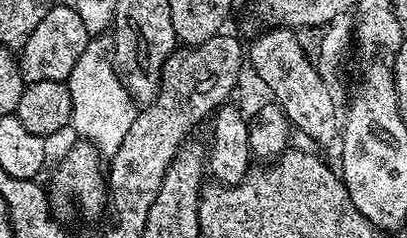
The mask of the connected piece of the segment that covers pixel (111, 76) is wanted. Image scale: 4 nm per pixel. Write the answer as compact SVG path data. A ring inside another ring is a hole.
M110 33L96 34L88 41L85 52L77 56L77 64L73 64L73 72L65 81L69 96L73 96L70 129L76 130L80 139L94 142L100 155L115 154L121 148L121 140L125 140L125 132L133 125L137 106L115 70Z

